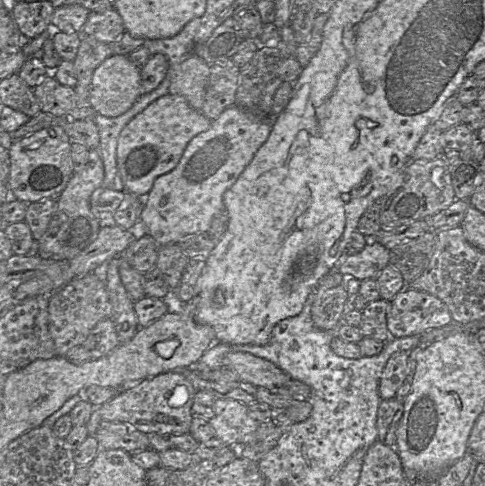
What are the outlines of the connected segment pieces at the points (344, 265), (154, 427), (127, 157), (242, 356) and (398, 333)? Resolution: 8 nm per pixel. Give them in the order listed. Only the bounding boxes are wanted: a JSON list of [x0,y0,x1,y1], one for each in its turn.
[[335,238,390,281],[99,371,195,434],[117,94,211,196],[223,352,290,387],[386,285,452,338]]

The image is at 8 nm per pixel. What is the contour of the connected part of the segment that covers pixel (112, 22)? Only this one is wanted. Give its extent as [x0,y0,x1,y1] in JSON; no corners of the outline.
[81,8,126,44]

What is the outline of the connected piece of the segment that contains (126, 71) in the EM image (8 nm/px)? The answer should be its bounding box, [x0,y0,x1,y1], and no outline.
[89,54,141,117]

